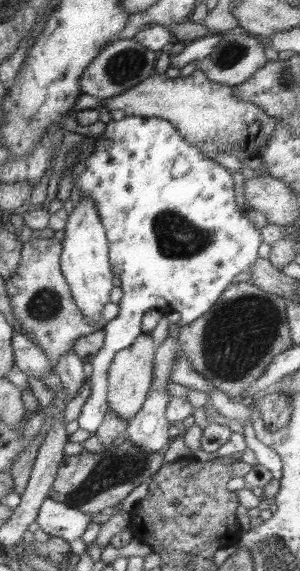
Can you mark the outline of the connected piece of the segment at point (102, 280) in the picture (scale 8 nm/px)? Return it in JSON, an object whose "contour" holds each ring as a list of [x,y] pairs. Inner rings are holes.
{"contour":[[[82,197],[75,205],[68,215],[63,233],[65,238],[62,244],[62,273],[70,284],[79,309],[86,314],[87,321],[91,321],[96,329],[102,330],[107,324],[103,309],[105,304],[110,302],[111,290],[115,287],[115,273],[110,261],[110,242],[106,226],[102,224],[98,207],[91,199]]]}

